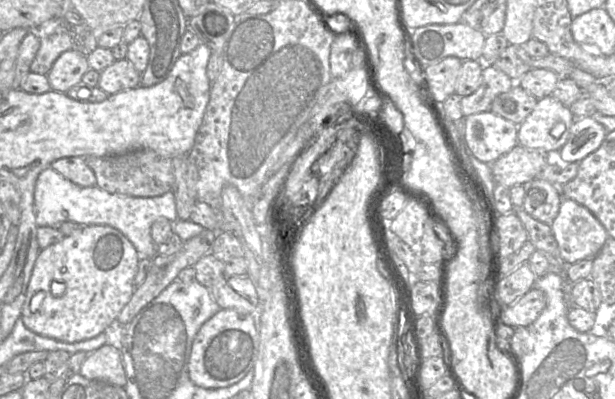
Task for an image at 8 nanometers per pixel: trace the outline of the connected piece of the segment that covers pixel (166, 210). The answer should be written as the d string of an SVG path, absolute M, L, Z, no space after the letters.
M51 167L43 170L35 184L35 215L38 227L58 228L63 222L81 225L107 225L119 230L133 244L141 258L153 259L157 253L157 245L151 236L151 226L159 218L173 222L173 232L183 241L187 241L205 228L191 220L179 220L172 190L157 197L134 197L122 194L111 194L98 186L81 187L66 179Z

